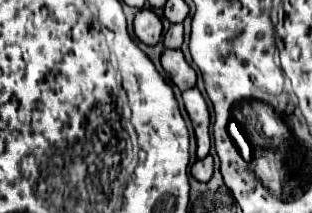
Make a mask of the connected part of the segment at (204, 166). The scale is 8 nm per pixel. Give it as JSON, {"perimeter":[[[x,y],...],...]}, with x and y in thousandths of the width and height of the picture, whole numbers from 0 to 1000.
{"perimeter":[[[663,732],[657,751],[631,751],[612,779],[612,826],[638,854],[670,854],[676,817],[683,817],[683,742],[676,732]]]}

